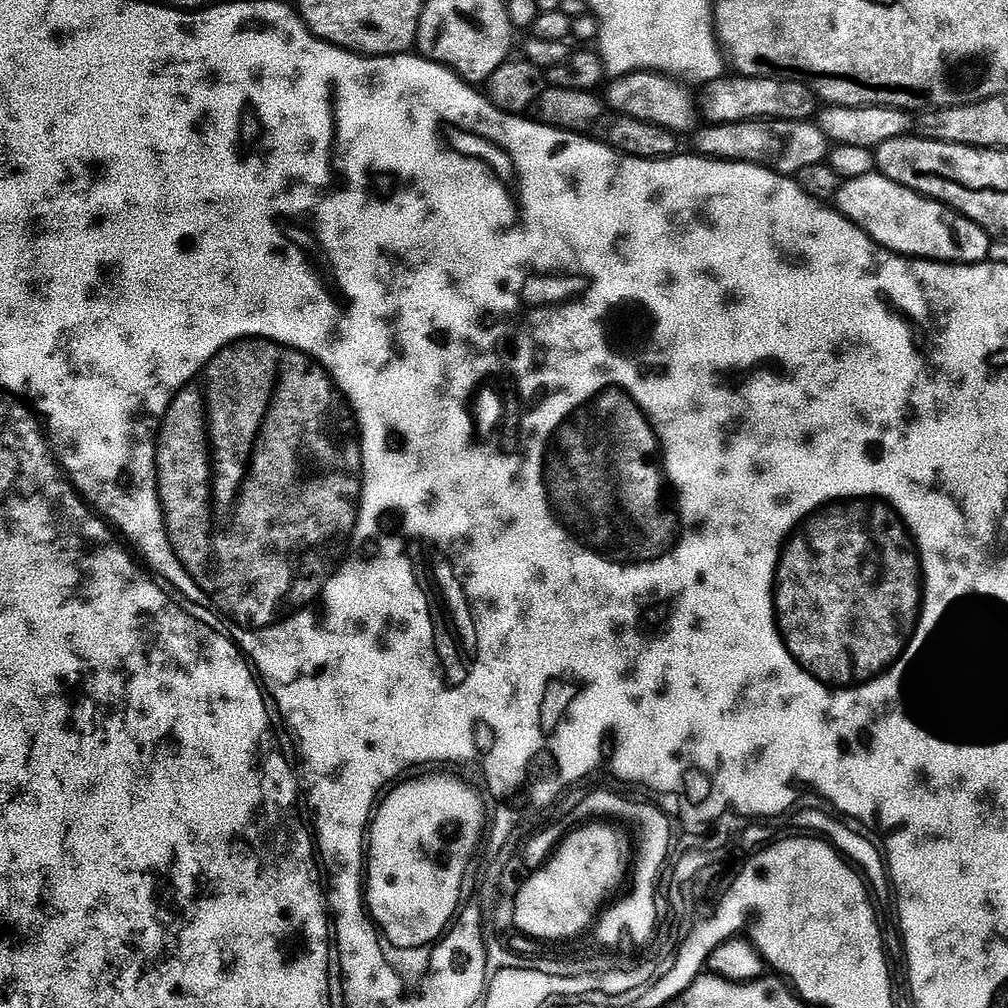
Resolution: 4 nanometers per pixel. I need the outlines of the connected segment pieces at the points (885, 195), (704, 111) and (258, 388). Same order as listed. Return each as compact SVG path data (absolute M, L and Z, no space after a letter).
M879 174L844 180L836 192L834 204L841 216L858 225L880 247L901 256L979 264L989 259L994 248L993 237L970 217Z
M721 74L707 81L708 85L700 92L698 98L698 112L709 124L733 124L742 120L808 120L811 112L815 111L818 97L811 88L791 78L777 78L775 76L742 76L739 74Z
M234 342L233 344L226 345L224 349L208 363L206 369L206 377L208 376L208 420L206 416L206 431L210 441L210 451L212 453L212 498L217 505L235 505L236 497L239 496L240 489L244 486L244 478L250 467L252 450L256 447L256 438L260 435L260 427L266 418L269 406L272 404L272 395L276 392L276 381L280 371L280 359L276 356L277 351L278 345L274 342L262 342L261 344L255 344L254 342Z

